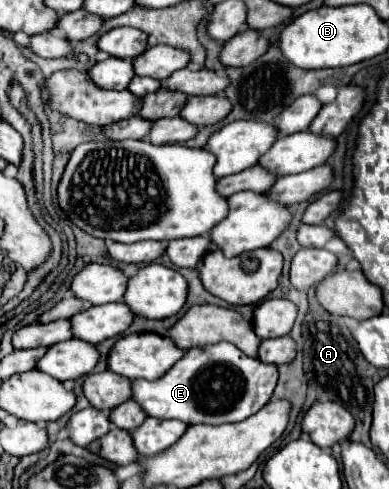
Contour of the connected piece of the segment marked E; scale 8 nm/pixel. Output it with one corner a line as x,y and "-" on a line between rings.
219,342
201,348
189,348
181,360
177,360
161,378
157,380
133,380
131,392
133,400
145,410
147,416
165,420
177,418
185,424
225,424
225,422
241,422
251,414
259,412
271,398
273,388
277,384
277,366
265,364
257,358
249,358
235,344

